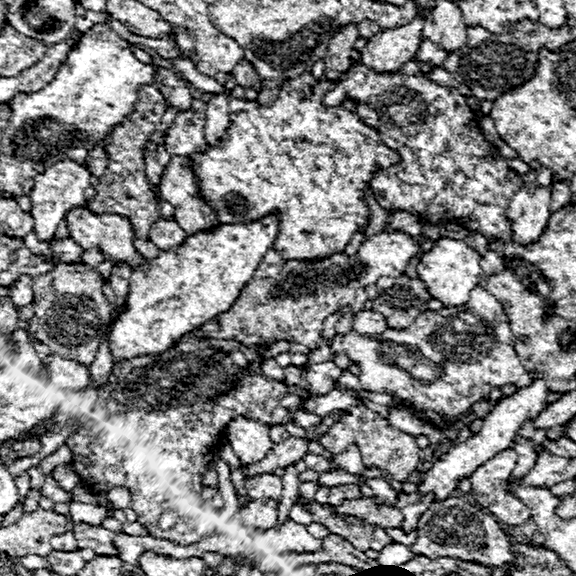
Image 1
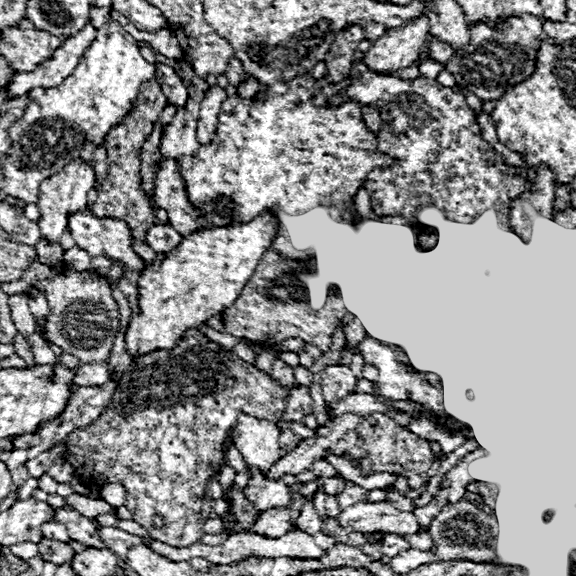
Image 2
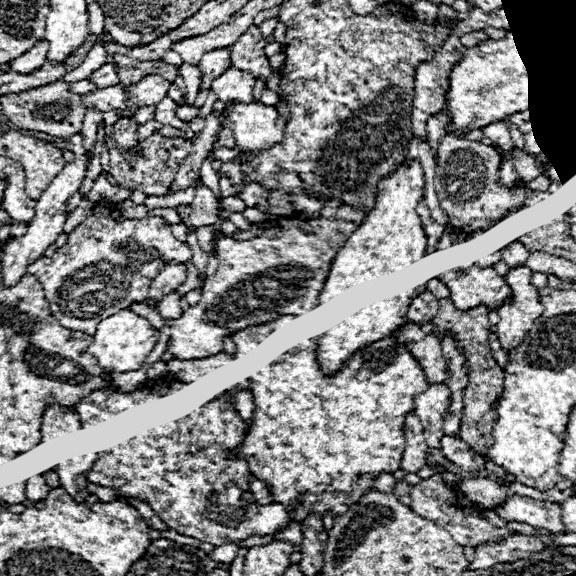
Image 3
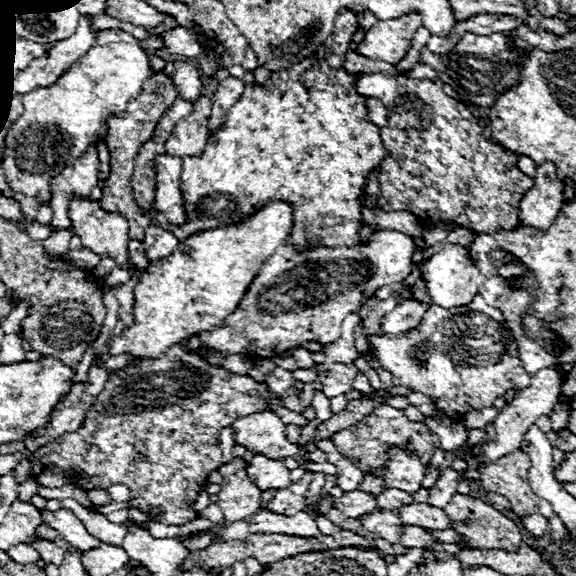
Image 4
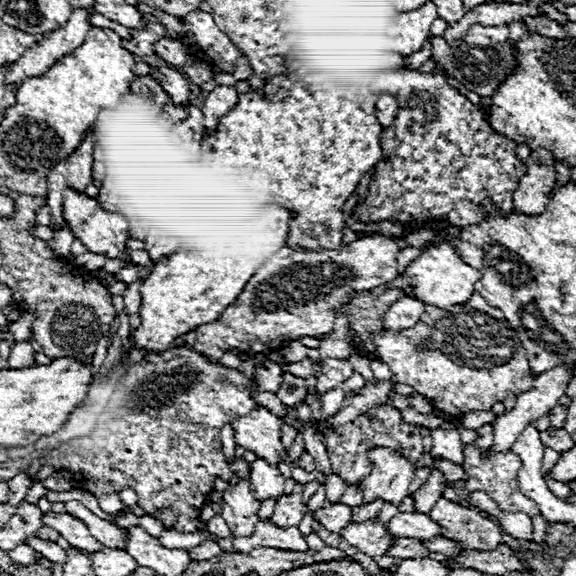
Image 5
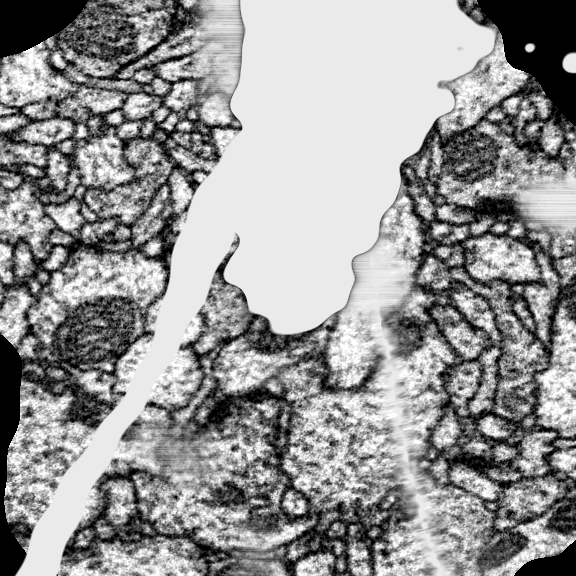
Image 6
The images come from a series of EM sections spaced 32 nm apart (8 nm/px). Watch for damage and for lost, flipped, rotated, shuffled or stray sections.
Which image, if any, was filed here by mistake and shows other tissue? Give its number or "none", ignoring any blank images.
none

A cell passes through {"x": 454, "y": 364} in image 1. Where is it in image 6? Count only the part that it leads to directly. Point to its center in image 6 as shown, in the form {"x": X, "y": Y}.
{"x": 92, "y": 308}

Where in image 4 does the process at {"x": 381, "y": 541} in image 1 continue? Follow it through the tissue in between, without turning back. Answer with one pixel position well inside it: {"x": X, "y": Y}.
{"x": 415, "y": 538}

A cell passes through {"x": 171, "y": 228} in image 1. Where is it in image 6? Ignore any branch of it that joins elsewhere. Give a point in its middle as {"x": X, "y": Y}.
{"x": 434, "y": 274}

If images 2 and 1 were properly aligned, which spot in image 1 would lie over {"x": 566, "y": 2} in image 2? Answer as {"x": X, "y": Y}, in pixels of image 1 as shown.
{"x": 562, "y": 5}

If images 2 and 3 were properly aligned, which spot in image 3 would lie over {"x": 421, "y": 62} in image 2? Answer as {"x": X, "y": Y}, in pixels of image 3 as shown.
{"x": 236, "y": 558}

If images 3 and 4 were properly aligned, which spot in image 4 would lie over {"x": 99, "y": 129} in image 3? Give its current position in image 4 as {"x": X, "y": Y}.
{"x": 433, "y": 489}

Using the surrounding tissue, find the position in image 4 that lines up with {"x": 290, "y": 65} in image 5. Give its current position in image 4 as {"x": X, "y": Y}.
{"x": 287, "y": 58}

